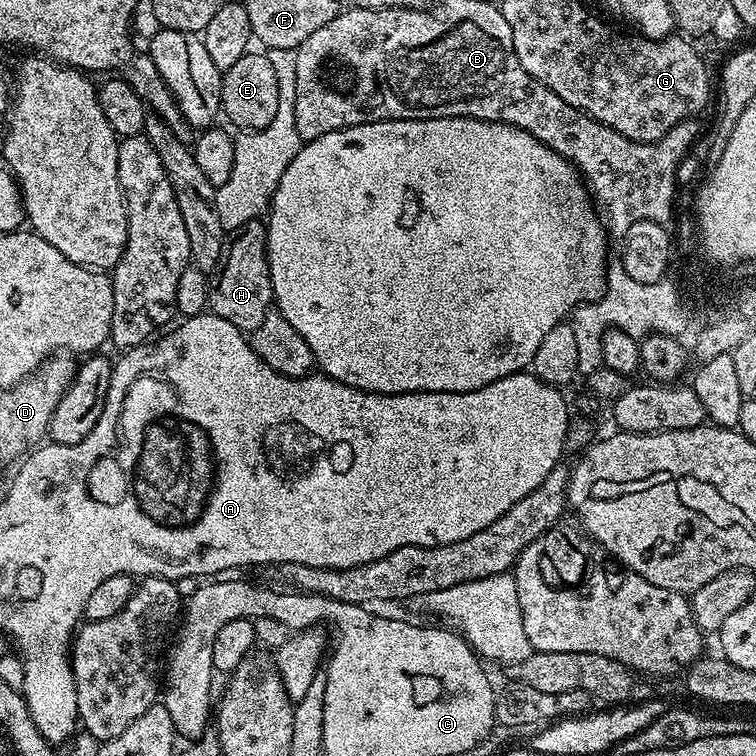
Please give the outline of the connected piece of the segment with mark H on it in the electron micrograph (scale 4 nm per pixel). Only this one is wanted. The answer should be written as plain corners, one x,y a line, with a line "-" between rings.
259,219
252,220
235,233
221,250
219,267
208,286
211,315
226,318
234,327
251,334
262,326
263,316
273,307
272,283
268,269
268,230

